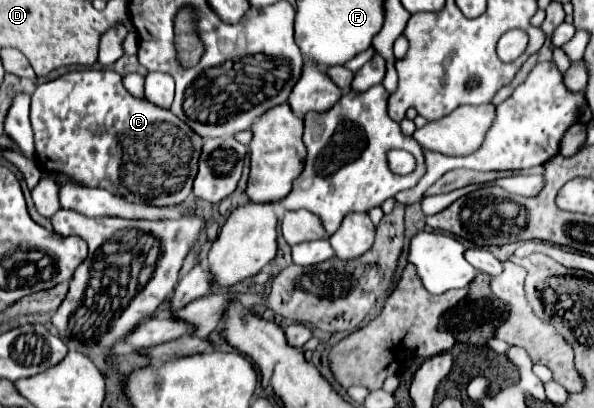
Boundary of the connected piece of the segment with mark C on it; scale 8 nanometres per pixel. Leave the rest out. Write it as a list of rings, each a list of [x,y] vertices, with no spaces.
[[[74,70],[52,82],[40,84],[32,94],[30,122],[34,130],[36,162],[46,174],[60,172],[84,186],[104,188],[128,202],[150,206],[178,206],[192,194],[204,140],[170,110],[128,94],[122,86],[122,76],[114,70]]]

